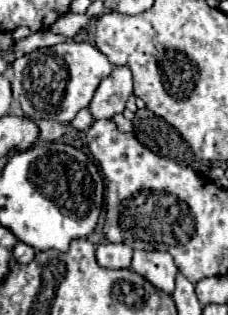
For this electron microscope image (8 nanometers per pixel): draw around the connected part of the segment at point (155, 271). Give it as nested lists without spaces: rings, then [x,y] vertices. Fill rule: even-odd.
[[[135,251],[133,255],[133,271],[151,281],[157,289],[171,295],[175,289],[177,267],[169,253],[159,251]]]

